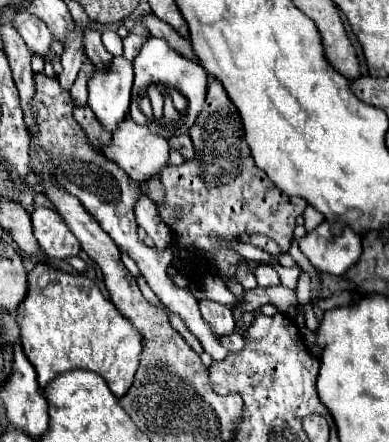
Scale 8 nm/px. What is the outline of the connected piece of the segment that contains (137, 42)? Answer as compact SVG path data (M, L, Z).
M129 33L129 35L123 39L123 47L125 47L123 57L125 57L125 59L129 59L129 61L133 61L133 59L135 59L135 55L139 53L141 45L143 45L147 39L149 39L149 35L137 35L137 33Z

